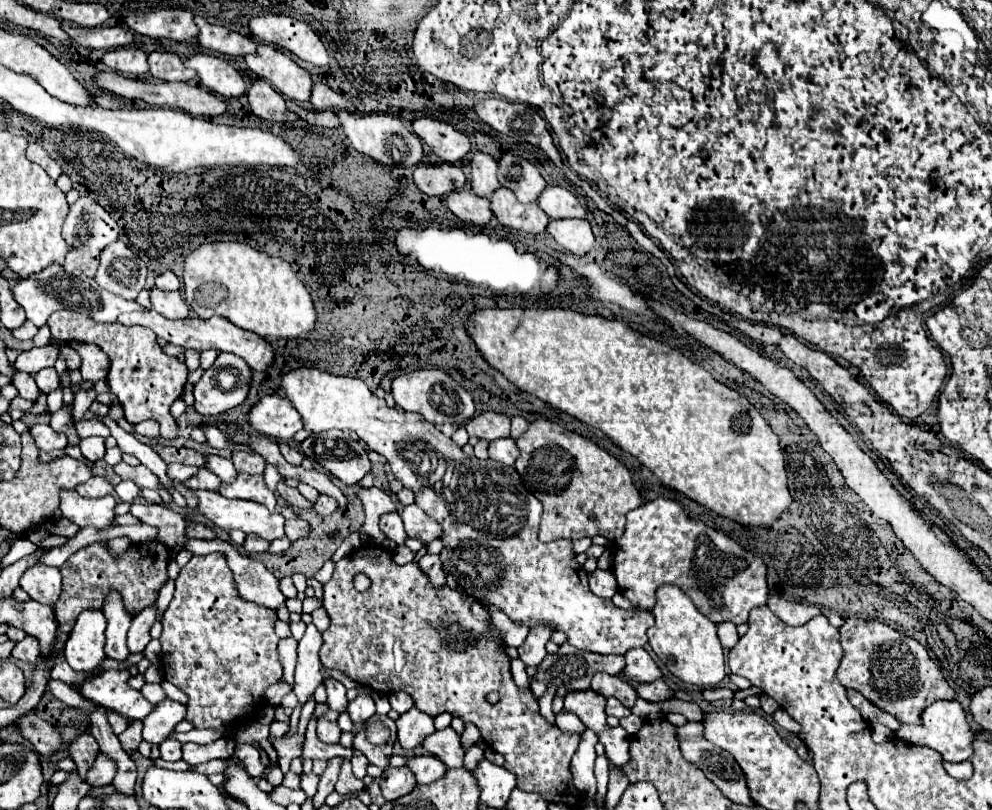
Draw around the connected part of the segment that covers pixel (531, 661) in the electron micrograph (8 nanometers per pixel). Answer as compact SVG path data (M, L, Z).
M538 625L538 627L530 629L530 635L518 647L518 655L528 667L536 667L536 665L540 665L540 661L544 661L544 657L546 657L544 645L552 637L552 633L554 633L554 629L548 625Z

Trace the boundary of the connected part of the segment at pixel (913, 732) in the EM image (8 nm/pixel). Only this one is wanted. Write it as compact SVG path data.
M936 701L936 703L932 703L922 713L922 725L902 725L900 731L896 733L896 737L906 741L906 743L932 747L950 763L966 761L974 753L974 749L972 749L974 731L970 729L970 725L966 721L966 713L958 701Z

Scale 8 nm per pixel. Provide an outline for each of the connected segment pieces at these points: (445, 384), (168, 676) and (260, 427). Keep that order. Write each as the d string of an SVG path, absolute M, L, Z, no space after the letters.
M420 369L396 377L392 381L392 395L400 409L420 413L426 421L434 425L442 425L442 423L464 425L464 421L472 419L476 413L472 395L460 383L456 383L448 373L440 369Z
M210 553L210 555L194 555L180 571L180 577L176 579L176 591L174 591L174 599L170 603L170 607L166 609L164 613L164 631L162 631L162 637L160 637L160 643L162 643L162 669L164 669L164 679L170 681L172 685L176 685L178 689L182 689L188 697L190 697L190 703L186 705L188 707L188 715L186 719L196 727L196 729L216 729L216 731L228 731L230 727L238 727L238 719L240 719L240 713L242 711L260 711L262 709L262 695L264 691L282 679L282 665L278 661L278 635L274 633L274 623L276 623L278 615L274 609L268 609L268 607L260 607L260 605L252 605L252 603L246 603L240 599L240 595L236 593L236 585L232 585L232 571L228 569L226 561L224 561L224 555L222 553Z
M278 393L260 399L252 407L248 419L258 433L284 441L292 439L304 427L304 421L300 413L294 409L294 405Z

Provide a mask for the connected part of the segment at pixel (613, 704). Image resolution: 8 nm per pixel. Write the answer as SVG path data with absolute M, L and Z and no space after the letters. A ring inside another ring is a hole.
M610 697L610 699L608 699L608 705L606 705L606 715L614 715L614 717L622 719L622 717L628 717L628 715L630 715L630 709L624 707L618 699Z

